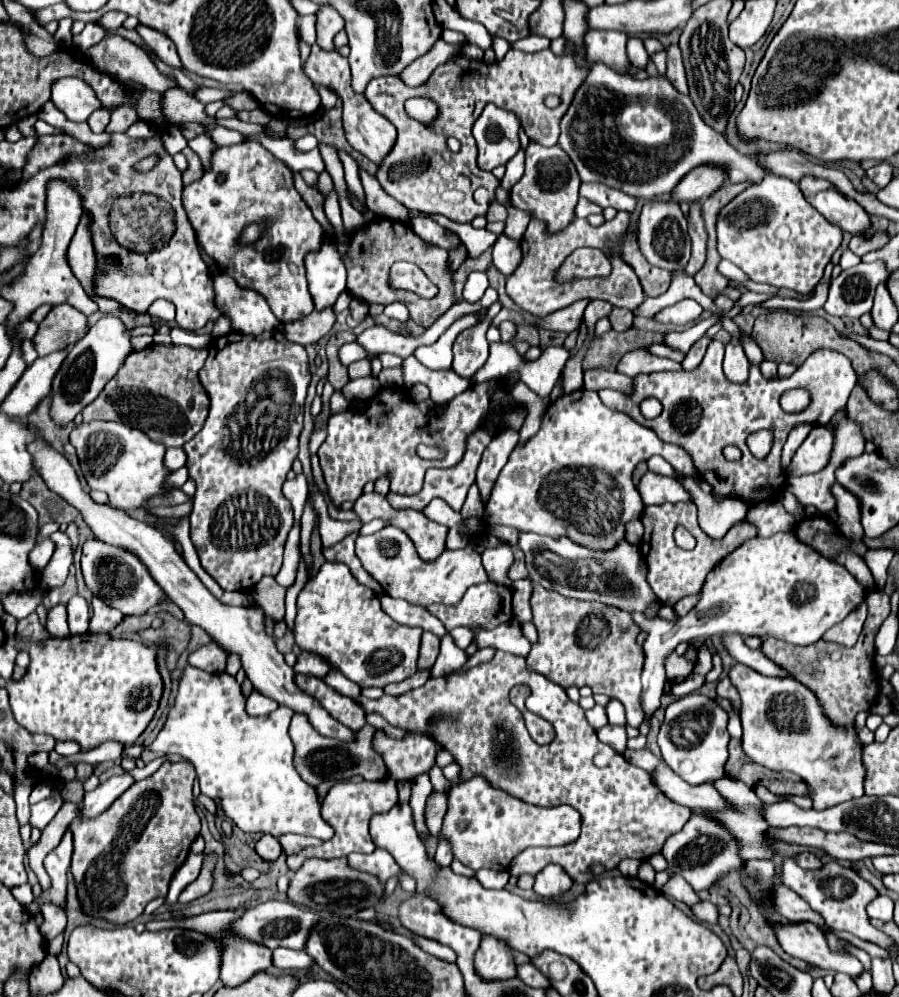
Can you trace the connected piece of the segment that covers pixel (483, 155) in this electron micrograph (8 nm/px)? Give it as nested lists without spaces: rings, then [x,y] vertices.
[[[488,103],[472,129],[478,143],[478,167],[484,171],[492,171],[498,165],[506,165],[520,151],[518,131],[520,131],[520,123],[514,113],[504,111],[494,103]]]

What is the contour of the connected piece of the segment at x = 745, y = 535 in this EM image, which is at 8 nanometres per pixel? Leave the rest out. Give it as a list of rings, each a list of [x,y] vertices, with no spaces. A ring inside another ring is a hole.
[[[664,503],[664,505],[646,505],[644,507],[644,511],[642,511],[642,517],[640,517],[640,521],[642,521],[642,525],[644,525],[644,537],[642,537],[642,541],[640,541],[640,551],[642,551],[642,555],[644,555],[644,559],[646,559],[646,563],[648,563],[648,583],[652,585],[652,589],[654,589],[654,593],[662,599],[662,603],[664,605],[668,605],[668,607],[672,607],[678,599],[682,599],[682,597],[686,597],[686,595],[696,595],[700,589],[702,589],[702,583],[704,583],[704,577],[728,555],[728,553],[732,553],[736,547],[740,547],[744,541],[748,541],[748,539],[752,539],[752,537],[756,537],[758,535],[758,531],[756,531],[756,527],[752,525],[752,523],[748,523],[748,521],[742,521],[742,523],[738,523],[738,525],[734,525],[722,539],[710,539],[710,537],[706,537],[706,539],[698,539],[698,521],[696,521],[696,507],[694,507],[694,503]],[[676,525],[684,525],[696,539],[698,539],[698,545],[696,545],[696,549],[692,549],[692,551],[684,551],[684,549],[680,549],[676,543],[674,543],[674,537],[672,537],[672,533],[674,533],[674,529],[676,529]]]

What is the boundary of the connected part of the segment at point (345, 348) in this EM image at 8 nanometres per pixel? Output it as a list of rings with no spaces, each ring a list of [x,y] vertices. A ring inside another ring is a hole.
[[[356,341],[342,345],[340,351],[338,351],[338,357],[340,357],[341,363],[346,367],[355,361],[363,359],[365,356],[364,349]]]

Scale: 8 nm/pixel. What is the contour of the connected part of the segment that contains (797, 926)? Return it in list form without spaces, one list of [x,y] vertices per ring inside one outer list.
[[[774,911],[766,913],[764,919],[766,919],[766,923],[772,927],[772,931],[774,931],[774,935],[776,935],[780,947],[782,947],[788,955],[798,957],[798,959],[804,959],[804,961],[808,961],[810,965],[816,965],[816,967],[820,967],[820,969],[832,969],[832,971],[848,973],[850,977],[856,977],[856,975],[860,975],[860,973],[864,971],[862,963],[860,963],[854,955],[832,953],[832,951],[828,949],[828,943],[826,943],[824,933],[822,933],[816,925],[812,925],[812,923],[794,923],[794,921],[788,921],[786,917],[782,917],[782,915],[774,913]]]

